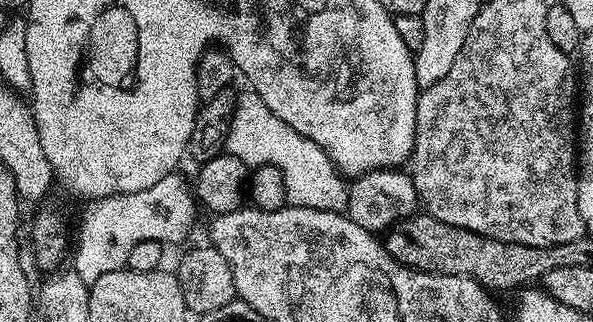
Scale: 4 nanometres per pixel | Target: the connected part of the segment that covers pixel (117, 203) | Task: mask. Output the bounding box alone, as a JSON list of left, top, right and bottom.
[72,173,196,285]

